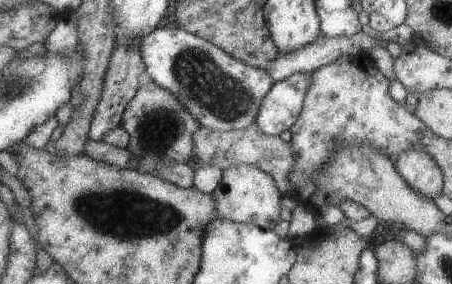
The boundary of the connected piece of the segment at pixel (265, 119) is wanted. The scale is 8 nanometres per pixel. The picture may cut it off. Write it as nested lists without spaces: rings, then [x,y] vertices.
[[[292,72],[283,80],[275,81],[271,89],[260,102],[260,108],[257,111],[255,123],[266,135],[278,135],[283,130],[289,130],[290,126],[295,124],[297,117],[301,112],[304,94],[308,90],[310,83],[310,72]]]

